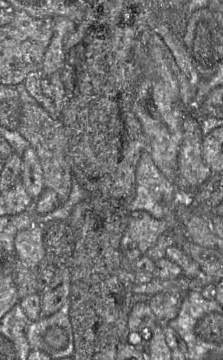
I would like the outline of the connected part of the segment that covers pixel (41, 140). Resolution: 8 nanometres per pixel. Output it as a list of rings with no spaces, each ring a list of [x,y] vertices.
[[[21,101],[21,114],[17,131],[34,148],[39,158],[44,180],[44,188],[55,191],[60,203],[64,203],[72,187],[72,172],[67,156],[67,135],[60,118],[51,116],[38,103]]]

